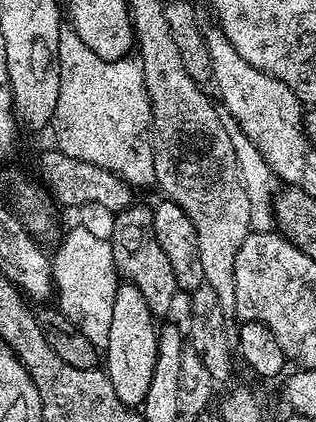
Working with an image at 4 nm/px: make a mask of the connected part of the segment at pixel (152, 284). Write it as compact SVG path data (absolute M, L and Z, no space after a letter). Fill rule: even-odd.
M131 204L125 210L119 210L114 216L114 227L109 243L114 257L115 268L125 281L140 288L140 296L148 300L148 308L155 316L166 314L174 306L174 294L179 293L176 276L172 276L172 264L164 256L164 248L156 240L152 230L153 209L149 205Z

